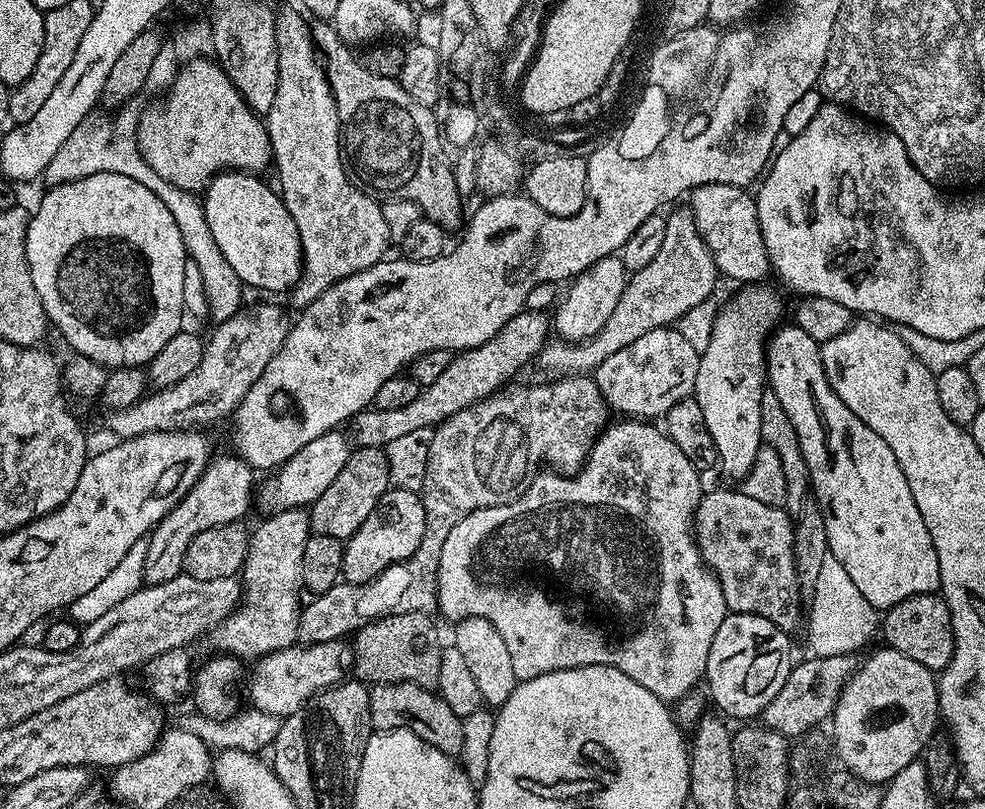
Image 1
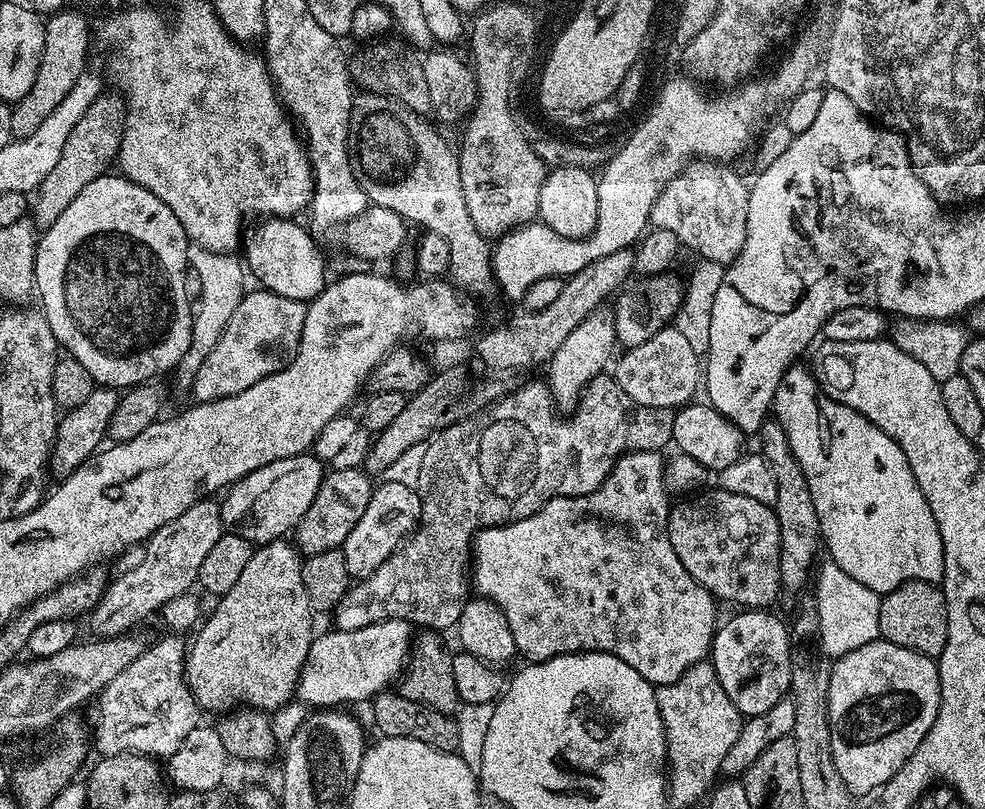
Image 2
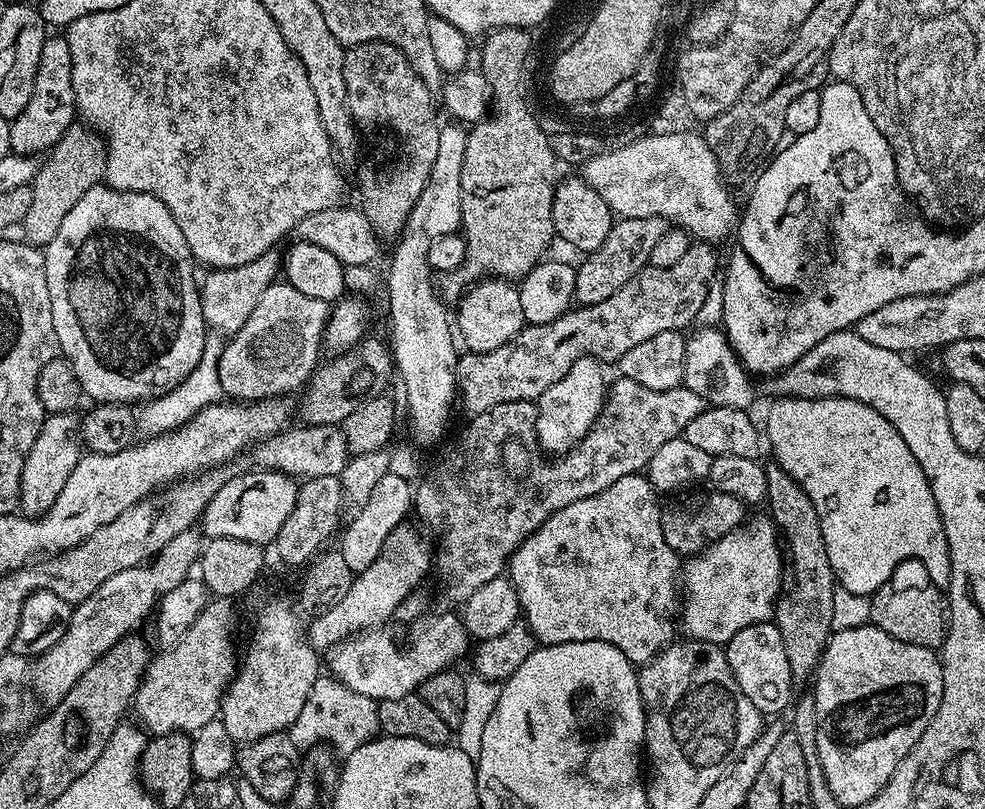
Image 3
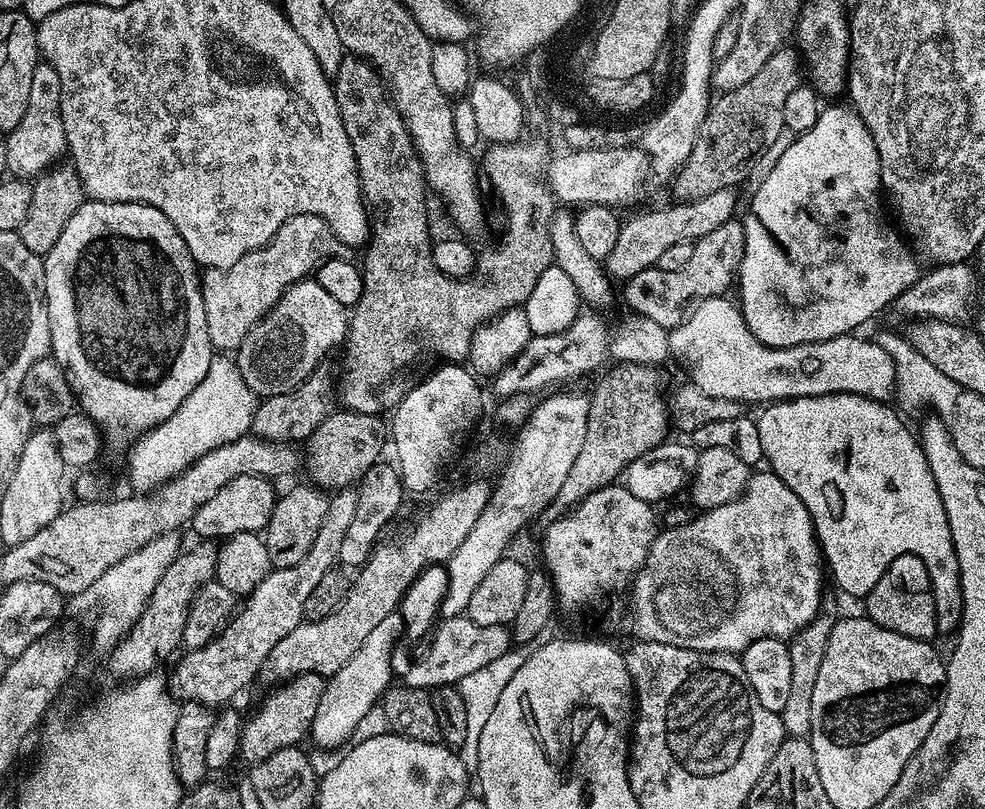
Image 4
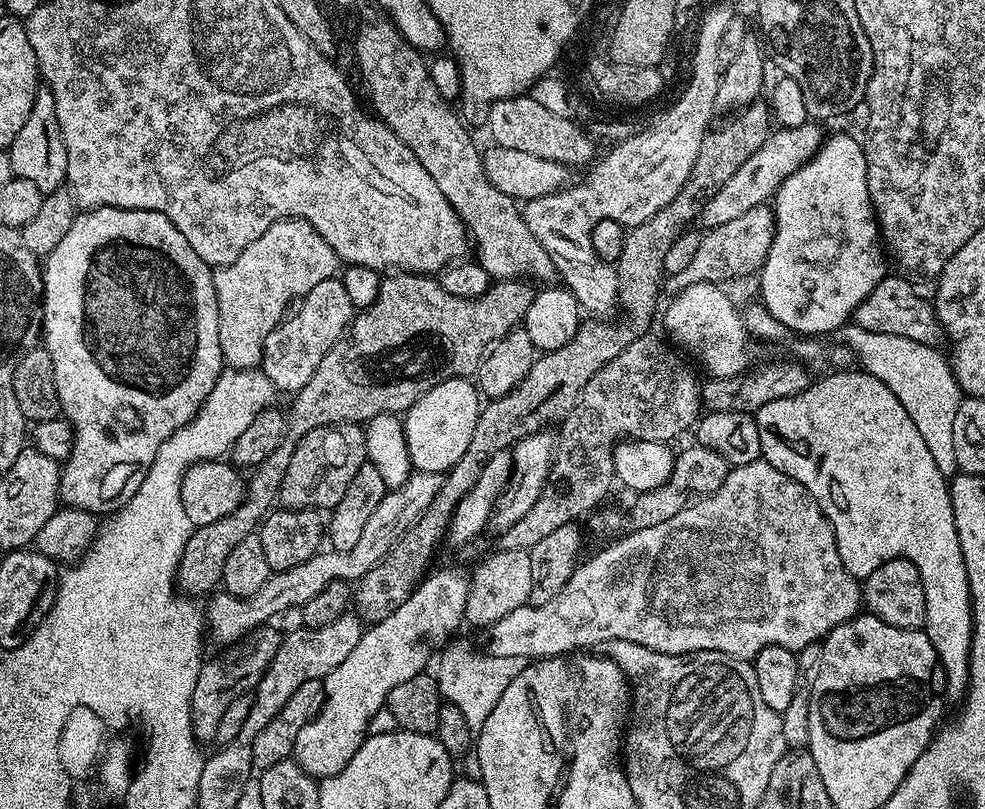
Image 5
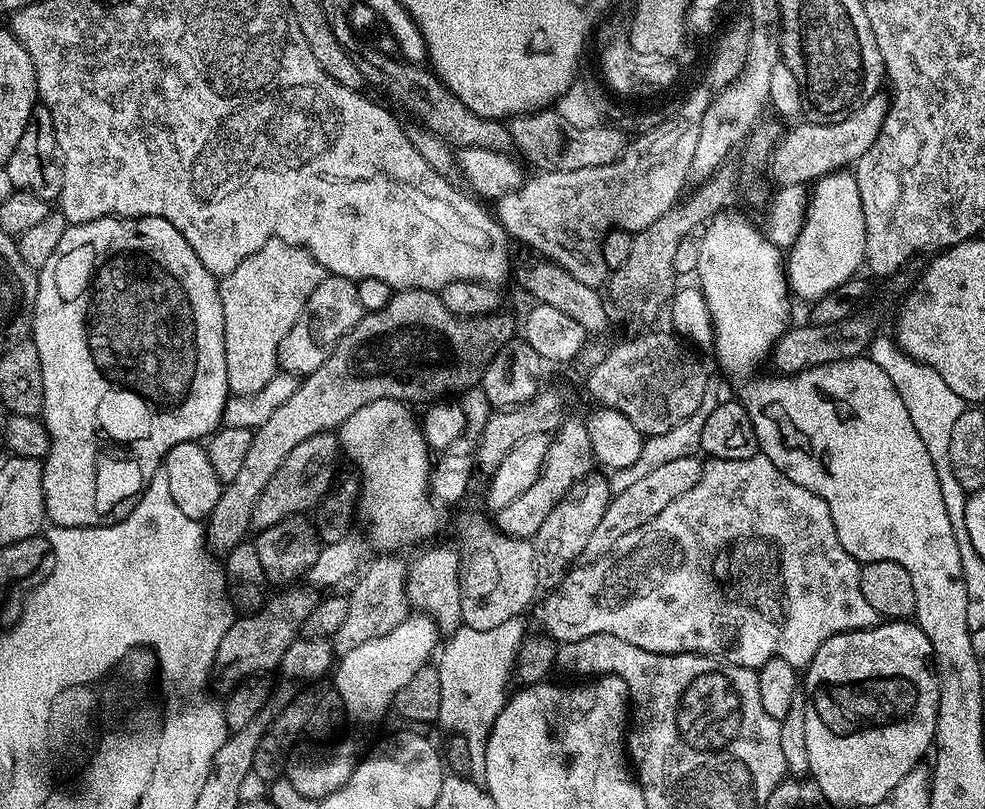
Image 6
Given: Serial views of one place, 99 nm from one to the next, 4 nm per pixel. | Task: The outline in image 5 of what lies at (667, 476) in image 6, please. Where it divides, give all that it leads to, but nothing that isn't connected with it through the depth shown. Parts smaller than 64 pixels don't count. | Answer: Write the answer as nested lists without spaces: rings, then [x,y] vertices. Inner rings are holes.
[[[693,443],[691,447],[686,449],[681,456],[679,453],[675,457],[672,473],[666,483],[649,492],[639,493],[633,499],[636,500],[632,504],[632,520],[630,516],[630,524],[633,529],[658,526],[658,522],[666,522],[666,518],[674,518],[674,514],[681,512],[693,500],[708,496],[714,490],[718,490],[722,482],[726,482],[726,474],[730,465],[722,458],[722,454],[709,448],[703,448],[698,443]]]

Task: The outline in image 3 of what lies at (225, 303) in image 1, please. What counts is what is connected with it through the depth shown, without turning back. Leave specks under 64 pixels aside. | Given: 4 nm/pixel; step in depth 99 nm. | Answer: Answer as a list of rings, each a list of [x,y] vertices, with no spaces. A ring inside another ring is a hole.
[[[207,333],[204,337],[202,358],[198,358],[198,366],[186,374],[186,378],[177,388],[170,389],[163,396],[157,396],[145,403],[138,412],[138,432],[141,437],[151,438],[163,436],[176,428],[187,424],[201,410],[217,403],[225,395],[218,378],[218,362],[225,346],[225,339],[220,333]]]

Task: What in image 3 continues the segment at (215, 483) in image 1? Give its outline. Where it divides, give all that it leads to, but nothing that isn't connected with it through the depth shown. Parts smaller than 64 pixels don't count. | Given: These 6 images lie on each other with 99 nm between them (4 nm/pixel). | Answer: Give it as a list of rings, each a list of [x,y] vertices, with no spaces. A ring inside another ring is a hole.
[[[195,527],[187,529],[184,533],[178,534],[176,538],[170,539],[164,549],[157,556],[153,556],[149,563],[139,564],[137,568],[122,570],[122,574],[114,574],[110,578],[106,578],[106,582],[102,582],[102,586],[98,586],[98,590],[94,590],[94,594],[90,594],[90,598],[75,605],[72,609],[70,626],[66,626],[66,634],[62,634],[62,638],[58,638],[58,642],[54,642],[54,646],[50,646],[50,650],[35,657],[34,663],[31,665],[30,688],[35,699],[37,701],[40,699],[45,706],[62,702],[62,698],[66,698],[66,694],[70,694],[74,682],[78,682],[78,678],[82,678],[82,674],[86,674],[86,670],[90,670],[90,666],[94,666],[94,662],[98,658],[102,658],[102,654],[106,654],[106,650],[110,650],[110,646],[117,644],[133,630],[139,629],[136,627],[148,614],[150,616],[153,613],[163,593],[174,590],[183,580],[189,579],[191,572],[188,571],[191,568],[193,571],[197,567],[201,551],[201,533]]]

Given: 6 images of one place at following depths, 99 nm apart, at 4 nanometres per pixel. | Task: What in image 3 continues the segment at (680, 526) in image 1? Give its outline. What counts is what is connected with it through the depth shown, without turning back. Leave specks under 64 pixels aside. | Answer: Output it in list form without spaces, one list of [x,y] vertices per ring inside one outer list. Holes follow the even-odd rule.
[[[637,474],[618,478],[618,482],[614,482],[614,486],[606,486],[602,494],[594,494],[590,498],[570,502],[570,506],[562,506],[562,510],[546,518],[546,522],[542,522],[542,526],[538,526],[538,530],[534,530],[534,534],[530,534],[530,538],[526,538],[526,542],[522,542],[522,546],[518,546],[518,550],[512,553],[506,565],[506,576],[516,587],[523,623],[527,624],[528,629],[532,631],[532,637],[536,639],[537,645],[590,642],[591,640],[610,642],[610,646],[618,646],[618,650],[622,650],[622,654],[626,654],[626,658],[634,666],[643,666],[649,664],[659,652],[664,651],[673,643],[672,624],[674,628],[674,621],[678,616],[678,577],[682,572],[682,564],[678,559],[678,553],[670,550],[670,546],[666,546],[666,538],[662,538],[662,522],[660,521],[662,504],[656,499],[658,499],[658,493],[652,487],[647,475]]]

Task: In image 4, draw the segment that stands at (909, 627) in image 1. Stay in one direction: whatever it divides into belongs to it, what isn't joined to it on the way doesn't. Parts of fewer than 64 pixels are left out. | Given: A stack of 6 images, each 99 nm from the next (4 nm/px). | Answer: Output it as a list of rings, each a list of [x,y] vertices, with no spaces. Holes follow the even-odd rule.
[[[914,554],[895,556],[882,578],[874,582],[870,594],[863,597],[862,604],[868,619],[886,630],[894,630],[894,634],[906,634],[906,638],[926,641],[931,641],[932,635],[937,635],[936,599],[932,593],[930,574],[922,558]]]

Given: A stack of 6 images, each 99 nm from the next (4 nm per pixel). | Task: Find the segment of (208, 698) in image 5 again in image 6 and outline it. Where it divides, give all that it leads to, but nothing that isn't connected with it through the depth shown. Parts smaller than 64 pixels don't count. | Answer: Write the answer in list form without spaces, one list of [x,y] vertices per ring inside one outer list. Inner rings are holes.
[[[307,587],[295,588],[281,591],[284,592],[281,596],[273,595],[264,607],[241,615],[241,620],[240,617],[233,619],[230,630],[226,630],[222,642],[218,642],[218,654],[212,664],[211,679],[221,688],[221,693],[231,692],[252,676],[271,673],[271,668],[272,671],[279,669],[283,655],[301,635],[306,618],[310,618],[318,601],[315,591]]]

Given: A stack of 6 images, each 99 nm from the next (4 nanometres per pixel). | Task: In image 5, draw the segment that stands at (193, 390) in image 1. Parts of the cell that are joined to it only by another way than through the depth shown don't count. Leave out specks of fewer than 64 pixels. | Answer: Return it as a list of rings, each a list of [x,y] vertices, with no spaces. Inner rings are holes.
[[[343,279],[318,282],[310,294],[302,297],[295,311],[285,315],[280,325],[270,330],[259,363],[264,376],[270,378],[272,385],[281,393],[295,394],[310,382],[314,370],[318,370],[318,362],[322,362],[324,355],[347,333],[353,319],[354,309]]]

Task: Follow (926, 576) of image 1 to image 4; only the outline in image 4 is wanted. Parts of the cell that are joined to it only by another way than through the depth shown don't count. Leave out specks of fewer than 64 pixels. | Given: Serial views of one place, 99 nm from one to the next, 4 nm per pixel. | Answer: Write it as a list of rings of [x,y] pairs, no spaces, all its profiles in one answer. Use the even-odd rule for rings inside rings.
[[[835,392],[834,394],[826,394],[825,396],[803,396],[797,400],[777,400],[769,403],[767,407],[763,409],[764,412],[761,416],[758,416],[756,425],[758,426],[758,438],[762,438],[762,450],[764,451],[764,460],[767,467],[778,478],[782,478],[786,482],[786,486],[790,486],[790,490],[794,490],[794,494],[798,494],[798,498],[802,498],[802,502],[806,506],[806,510],[810,514],[812,524],[816,528],[816,541],[820,543],[820,551],[822,553],[822,559],[826,565],[827,571],[830,573],[830,580],[837,584],[842,591],[848,596],[857,596],[857,598],[863,598],[870,594],[870,590],[874,586],[874,582],[878,582],[878,578],[882,578],[882,574],[890,566],[890,562],[895,556],[901,556],[902,554],[914,554],[918,558],[922,558],[922,562],[926,566],[926,570],[930,574],[930,582],[932,583],[932,593],[936,599],[936,626],[941,633],[949,632],[949,634],[955,633],[960,627],[960,619],[964,613],[964,607],[962,606],[962,586],[960,585],[960,575],[958,574],[958,558],[954,554],[954,542],[952,541],[952,535],[950,534],[950,522],[946,518],[946,510],[942,506],[942,498],[938,494],[938,486],[934,482],[934,474],[930,470],[930,466],[926,462],[926,454],[922,450],[917,433],[912,432],[904,425],[904,420],[891,408],[891,403],[882,400],[872,400],[868,396],[859,396],[858,394],[850,394],[849,392]]]

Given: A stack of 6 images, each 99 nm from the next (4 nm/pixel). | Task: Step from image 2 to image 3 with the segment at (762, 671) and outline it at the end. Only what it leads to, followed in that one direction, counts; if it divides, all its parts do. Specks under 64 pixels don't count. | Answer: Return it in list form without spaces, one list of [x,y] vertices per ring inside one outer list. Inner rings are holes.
[[[775,623],[751,624],[746,626],[746,630],[738,630],[738,634],[728,640],[726,651],[730,670],[738,686],[742,686],[742,694],[746,694],[746,698],[750,698],[750,702],[754,702],[760,712],[780,712],[793,703],[794,681],[790,662],[786,658],[786,645],[782,642],[782,634],[776,629]]]

